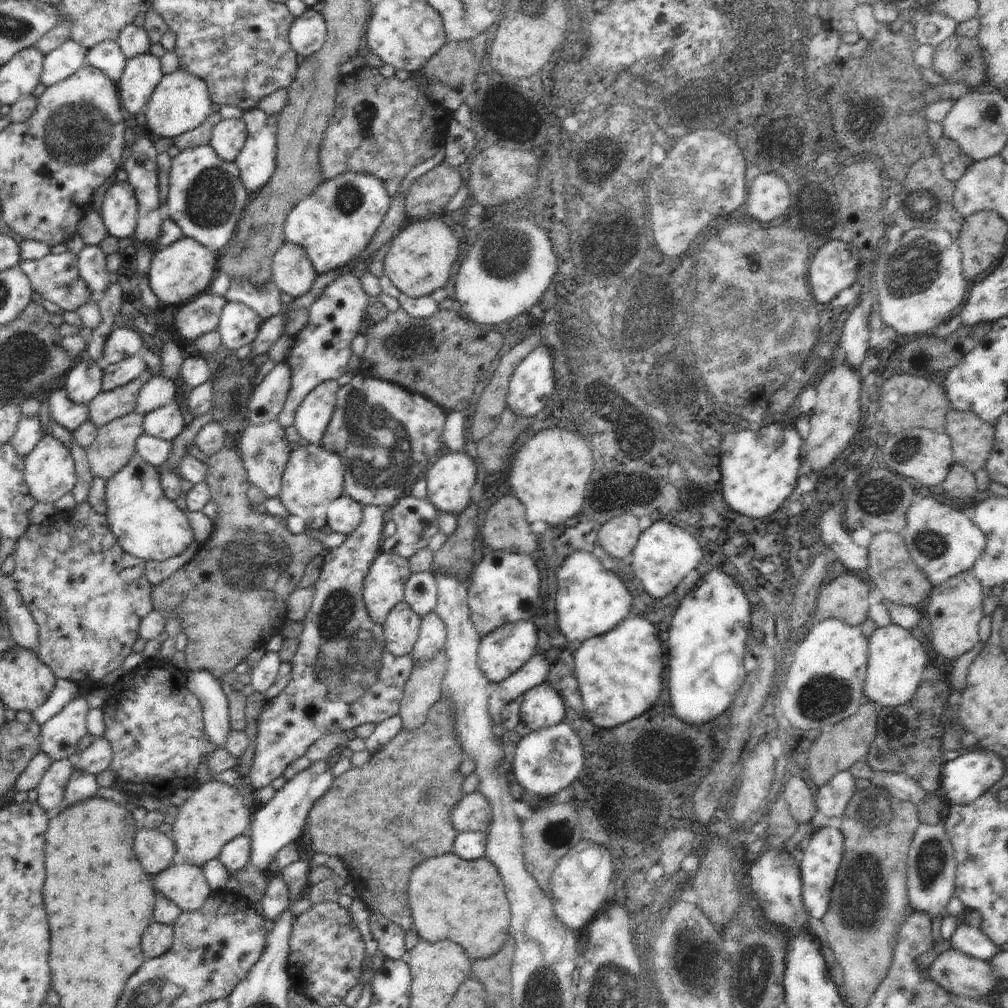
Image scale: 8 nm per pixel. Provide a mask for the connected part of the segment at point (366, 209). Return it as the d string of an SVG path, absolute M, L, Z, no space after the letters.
M347 172L323 183L306 198L303 198L289 213L284 223L286 243L300 245L309 255L318 276L338 271L358 259L373 239L376 230L388 212L391 196L385 184L375 176Z

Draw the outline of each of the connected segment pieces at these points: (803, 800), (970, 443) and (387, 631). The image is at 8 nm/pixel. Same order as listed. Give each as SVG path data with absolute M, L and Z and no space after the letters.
M800 775L787 776L784 783L784 800L788 803L788 810L792 818L798 825L810 823L814 814L816 814L817 806L815 799L810 792L810 788Z
M951 410L943 431L951 438L954 463L975 475L993 447L995 427L972 412Z
M405 600L396 604L382 625L387 651L395 657L410 655L418 640L420 625L421 616Z

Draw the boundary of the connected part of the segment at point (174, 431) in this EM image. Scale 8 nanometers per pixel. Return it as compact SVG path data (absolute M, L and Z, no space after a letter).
M175 400L145 414L144 433L163 441L173 441L186 426L182 410Z

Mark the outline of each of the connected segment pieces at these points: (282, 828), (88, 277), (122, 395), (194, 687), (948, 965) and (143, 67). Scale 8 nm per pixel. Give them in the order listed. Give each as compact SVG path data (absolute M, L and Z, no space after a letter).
M324 760L312 762L310 766L307 766L302 772L293 775L289 780L285 782L285 785L279 790L274 791L274 796L265 805L255 808L254 814L251 815L251 826L248 830L248 834L251 838L251 855L249 858L248 866L266 871L268 864L274 860L275 854L284 848L287 844L296 843L300 841L305 832L308 818L314 803L330 790L333 785L335 776L333 775L332 761Z
M86 245L78 255L79 275L95 298L102 296L113 280L106 263L107 256L100 245Z
M146 367L141 375L133 378L128 384L111 391L100 391L88 404L89 419L99 429L118 417L134 413L142 387L154 376L156 374Z
M208 669L189 671L187 687L200 701L203 723L210 745L223 746L232 732L229 721L229 702L223 691L222 680L218 680Z
M952 948L938 955L927 972L931 980L951 995L974 1000L987 1000L1001 981L993 974L988 961L981 961Z
M150 52L127 59L117 82L121 105L136 116L150 100L150 95L163 76L161 58Z

